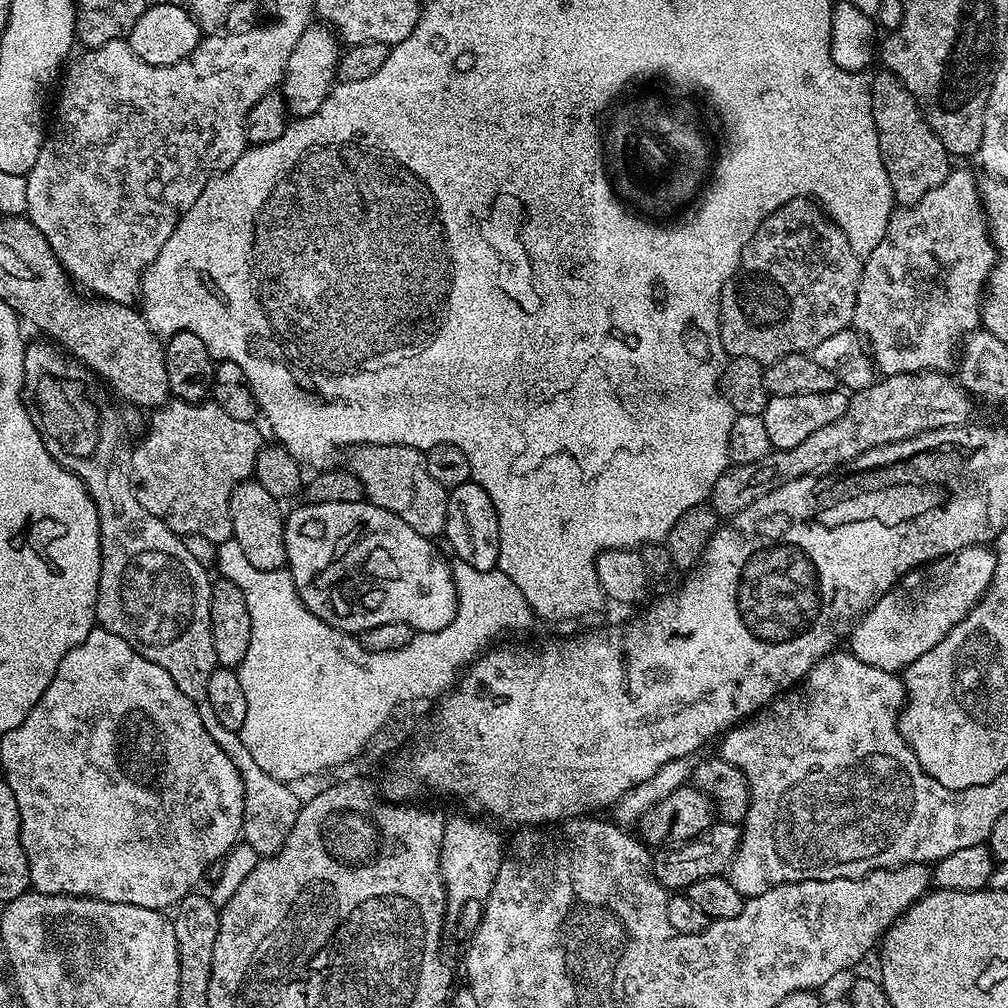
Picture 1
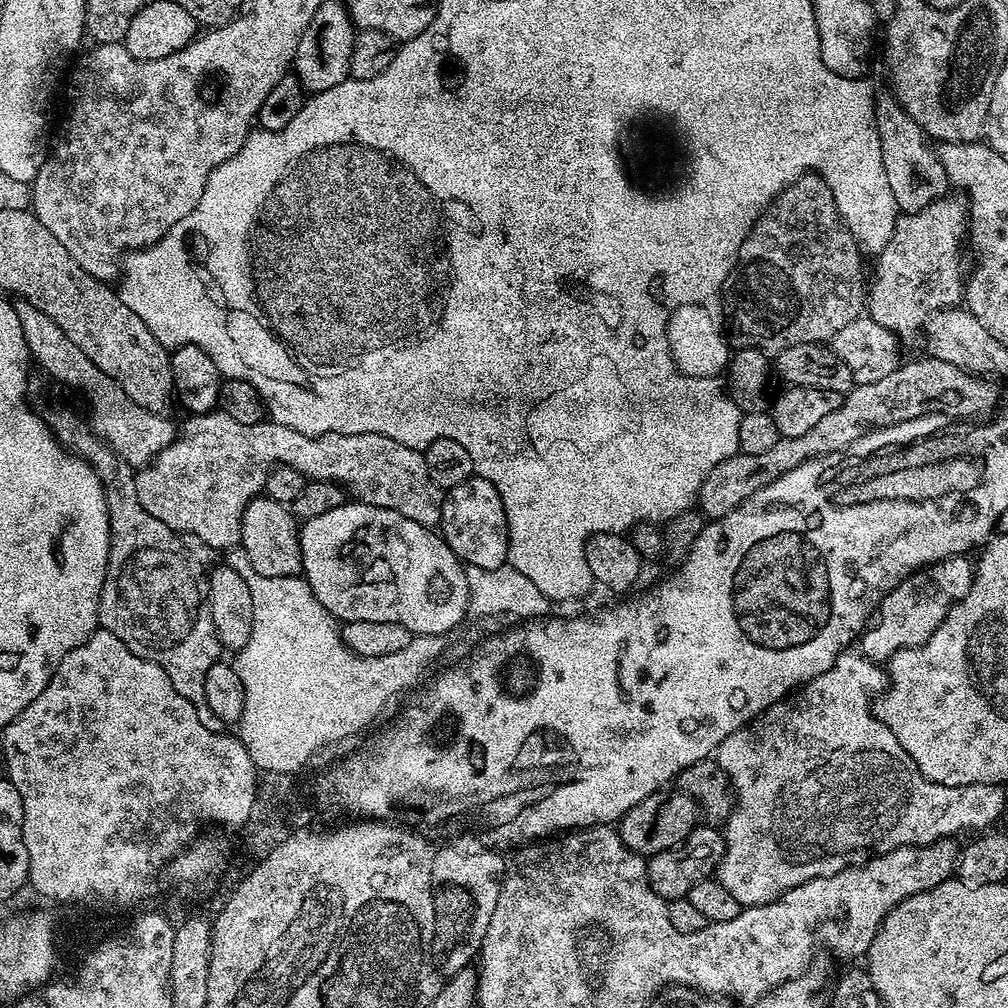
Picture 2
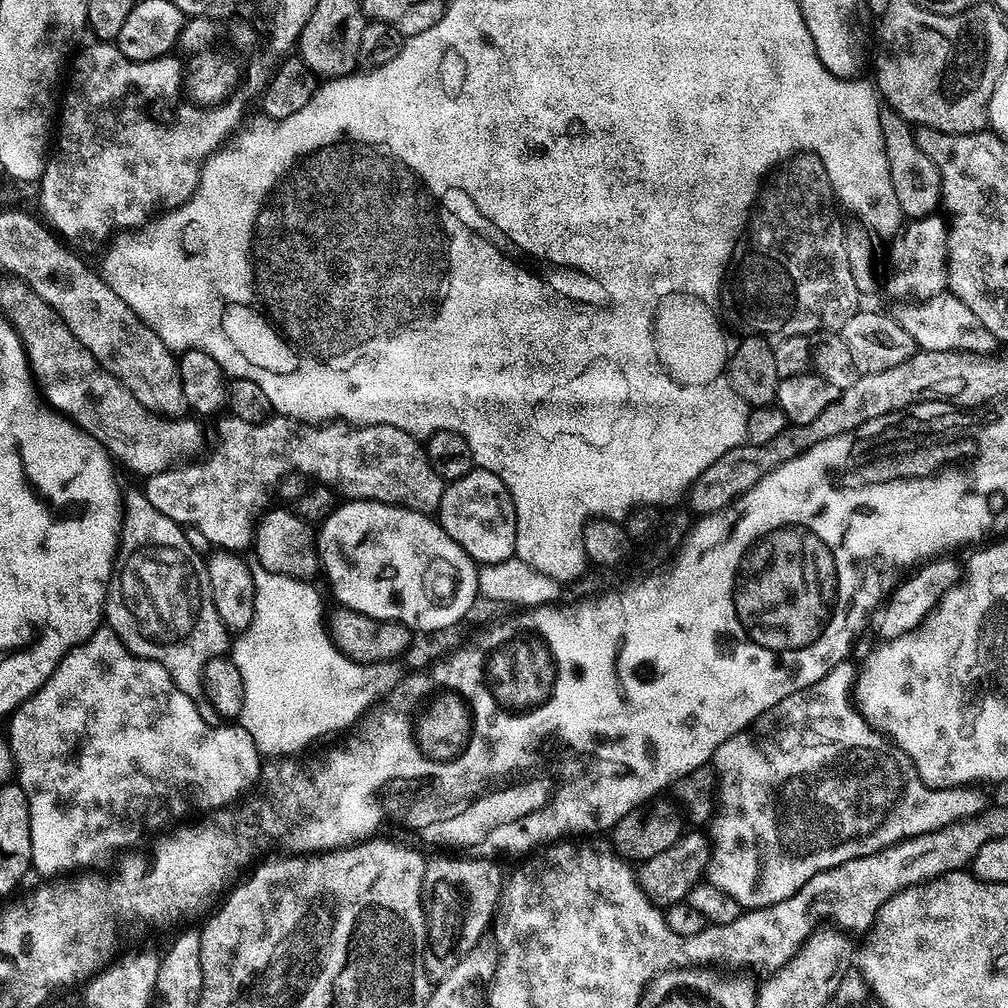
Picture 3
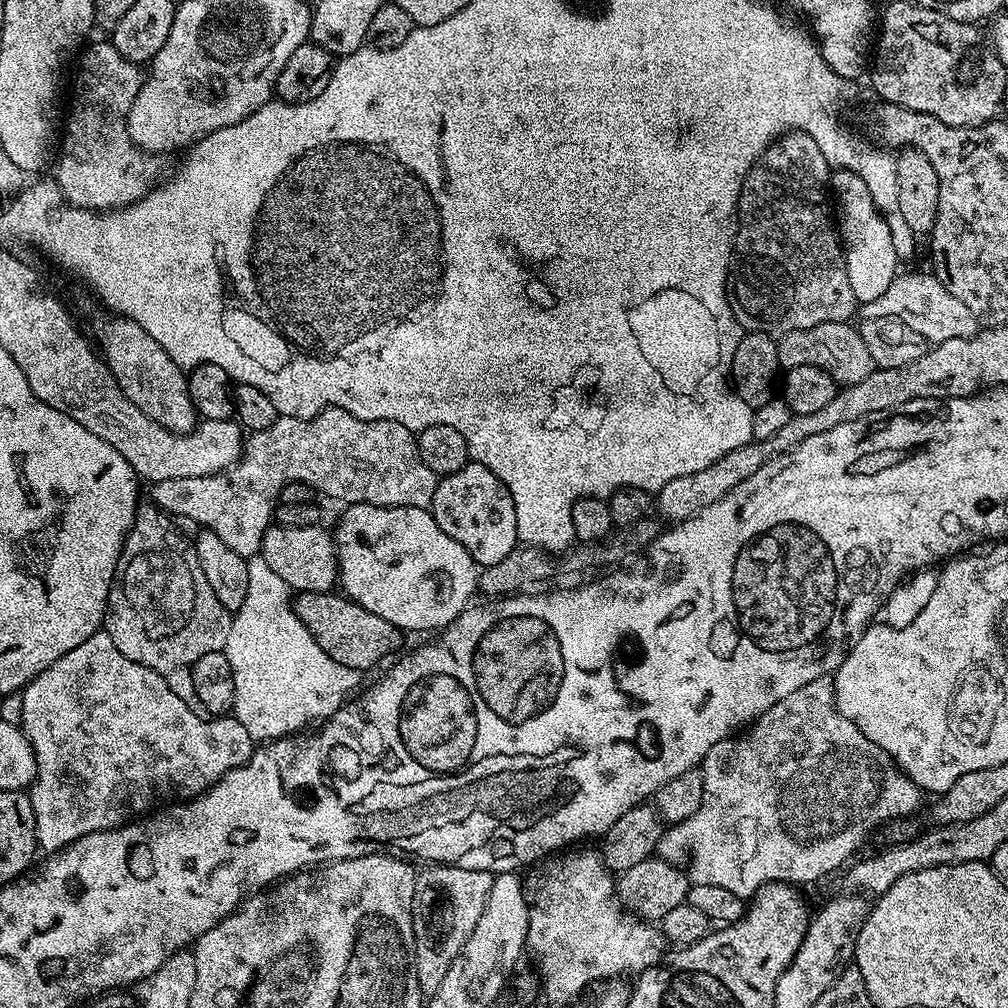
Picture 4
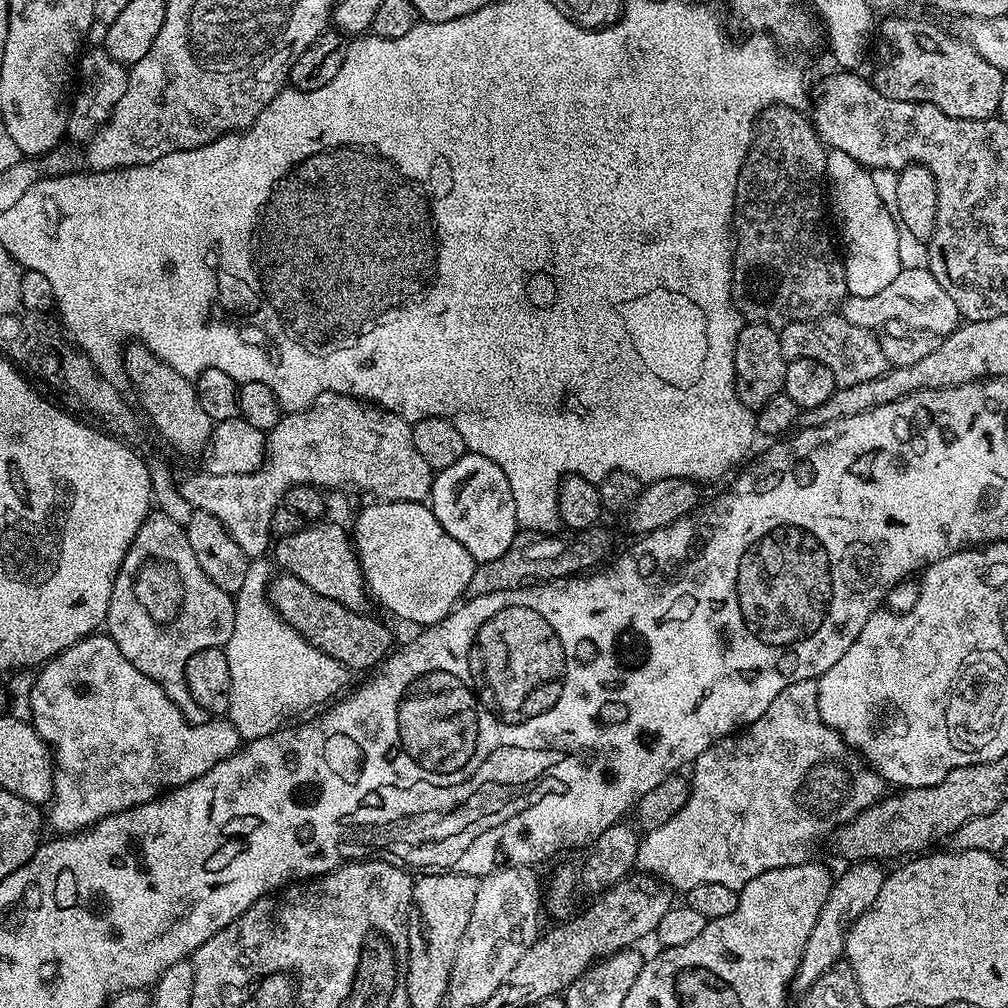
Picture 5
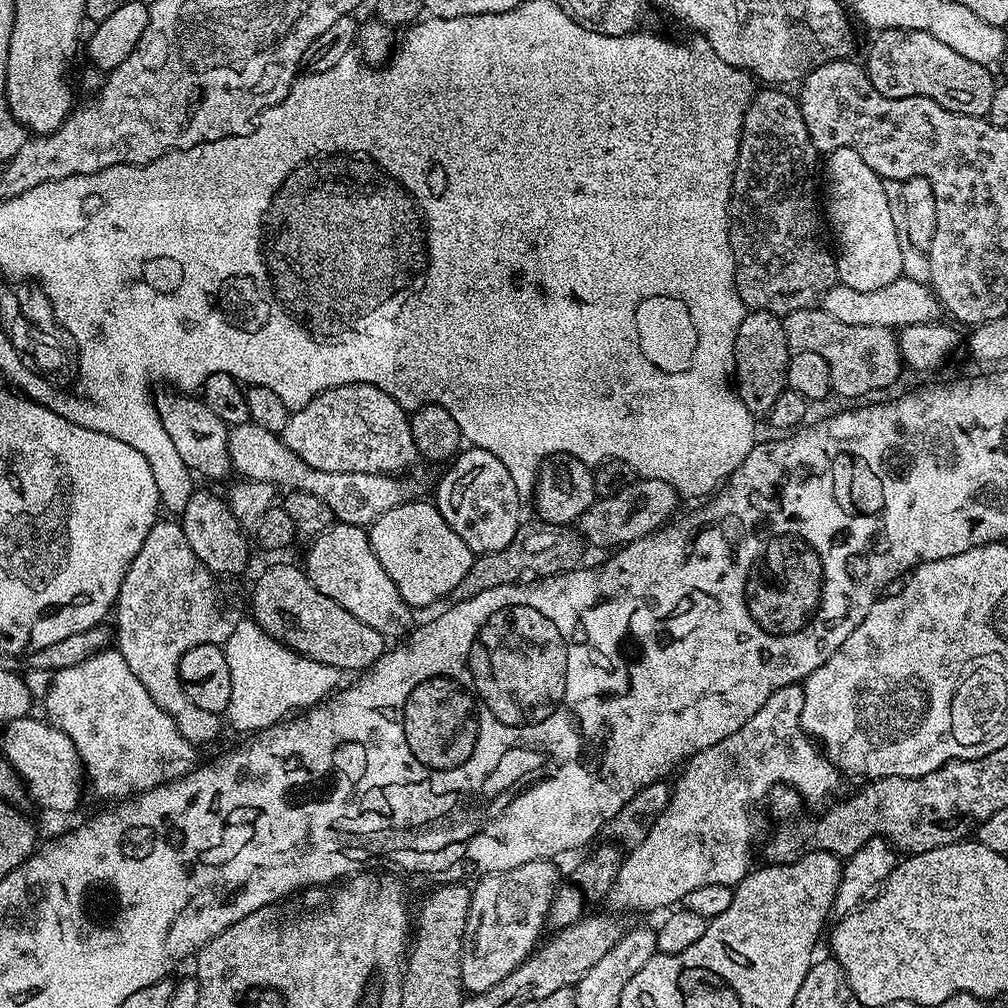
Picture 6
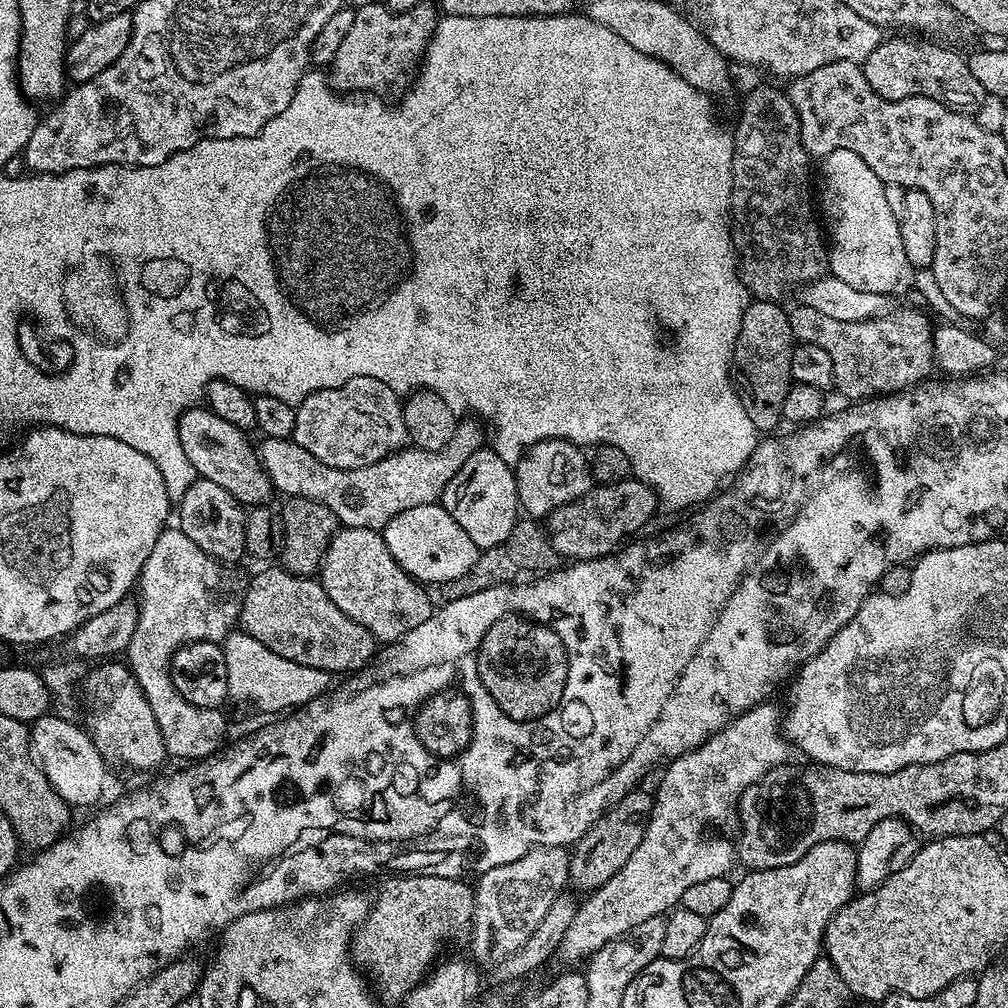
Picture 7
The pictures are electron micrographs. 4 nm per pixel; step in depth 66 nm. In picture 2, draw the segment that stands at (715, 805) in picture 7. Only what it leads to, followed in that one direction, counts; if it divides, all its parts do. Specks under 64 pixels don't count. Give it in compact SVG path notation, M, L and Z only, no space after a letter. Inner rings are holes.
M853 650L844 651L839 658L836 659L836 664L830 670L826 670L822 674L818 674L818 678L814 678L810 683L805 684L796 689L795 692L784 697L783 700L779 700L777 704L771 704L766 711L761 712L755 720L752 721L750 726L740 728L734 734L730 734L730 738L726 738L716 747L714 758L722 766L722 770L728 772L728 783L734 793L734 803L732 806L732 813L726 818L726 826L723 825L722 831L724 833L724 857L721 858L719 864L716 865L716 871L714 873L715 879L719 880L722 886L726 886L726 890L730 890L730 894L734 894L734 898L738 898L738 902L741 906L751 906L754 904L769 904L772 900L776 900L779 896L783 896L784 893L790 891L794 886L799 884L805 884L810 882L814 878L819 876L829 876L830 874L838 874L842 870L847 868L855 868L857 864L864 864L868 860L873 860L875 856L881 856L886 854L890 850L895 848L923 848L925 846L931 846L934 842L939 840L946 840L949 838L959 837L959 832L976 832L981 830L988 830L993 827L992 824L1000 815L1004 812L1004 788L999 784L967 784L966 786L942 786L941 784L935 784L930 782L922 774L922 770L918 770L918 766L914 762L914 758L910 754L906 754L906 750L902 750L902 746L898 742L898 738L894 738L894 734L890 734L890 730L883 724L883 722L876 717L875 711L870 707L870 700L868 704L868 695L876 686L876 680L883 681L885 679L885 671L881 667L869 660L867 656L861 654L859 651L852 652Z

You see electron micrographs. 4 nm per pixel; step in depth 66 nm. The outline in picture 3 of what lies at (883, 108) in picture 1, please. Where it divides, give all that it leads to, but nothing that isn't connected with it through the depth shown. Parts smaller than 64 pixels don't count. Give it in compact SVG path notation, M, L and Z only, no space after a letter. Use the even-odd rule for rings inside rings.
M884 110L880 113L880 125L884 127L886 158L890 162L890 182L894 182L894 194L898 194L898 206L909 221L933 215L941 207L940 175L918 146L915 131L898 113Z

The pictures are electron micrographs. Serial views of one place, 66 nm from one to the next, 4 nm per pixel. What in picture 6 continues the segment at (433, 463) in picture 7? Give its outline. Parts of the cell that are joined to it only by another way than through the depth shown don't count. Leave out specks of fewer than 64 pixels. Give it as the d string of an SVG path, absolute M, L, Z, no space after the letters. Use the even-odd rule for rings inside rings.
M254 423L246 424L234 424L229 427L228 430L228 453L232 459L233 469L238 473L241 472L241 477L244 477L247 481L255 482L257 485L260 484L277 484L278 487L284 488L283 490L291 490L293 492L305 492L306 494L314 494L317 498L322 498L322 502L326 502L326 506L330 506L333 517L339 523L342 524L358 524L361 526L371 526L372 523L378 519L382 514L386 514L386 510L390 510L394 506L404 504L406 501L413 499L417 495L416 484L412 480L403 480L405 477L400 474L362 474L361 472L330 472L328 470L314 470L314 466L310 466L306 462L302 462L302 458L298 458L298 454L294 454L294 450L290 450L286 447L283 439L277 433L271 432L270 430L262 430L262 426L258 426Z

